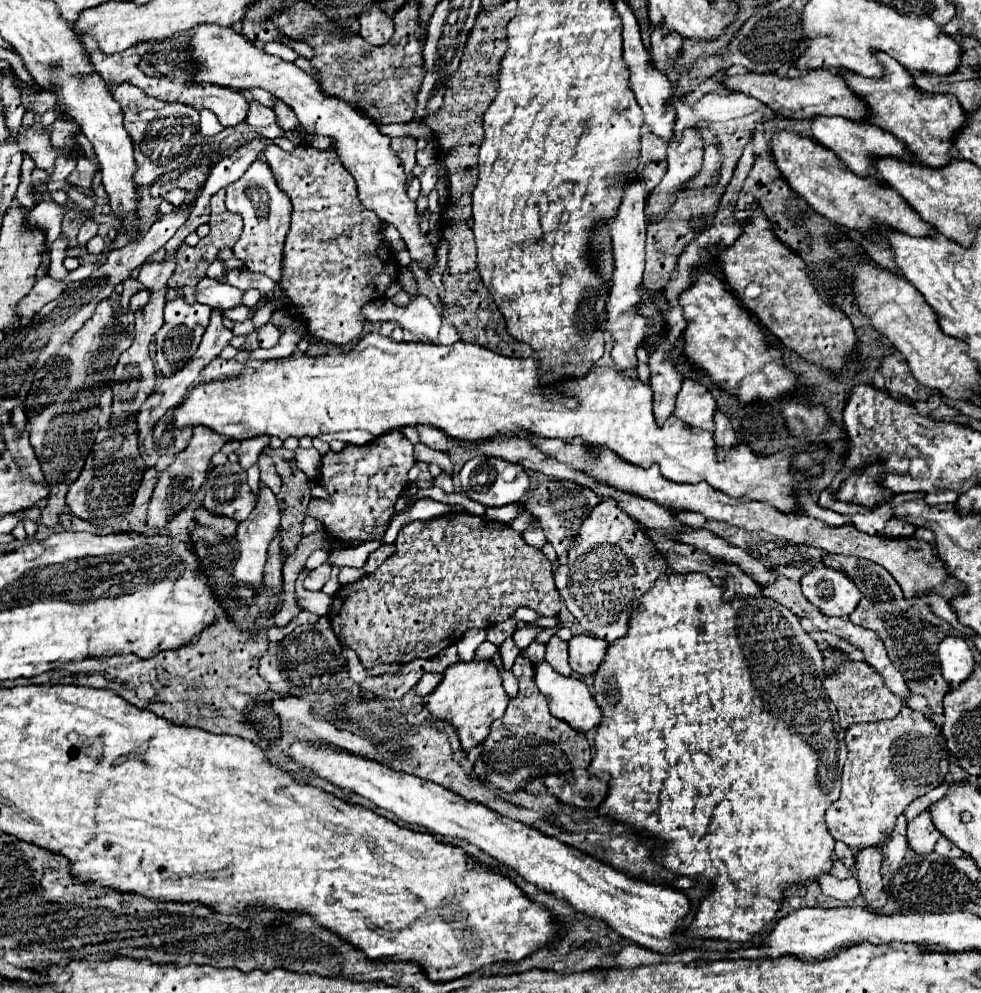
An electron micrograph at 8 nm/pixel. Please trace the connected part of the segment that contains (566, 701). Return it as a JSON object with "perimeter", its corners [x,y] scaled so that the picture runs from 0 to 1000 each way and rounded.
{"perimeter":[[[552,666],[546,670],[546,690],[557,702],[565,722],[593,736],[601,736],[612,728],[612,712],[595,686],[587,682],[575,682],[557,666]]]}

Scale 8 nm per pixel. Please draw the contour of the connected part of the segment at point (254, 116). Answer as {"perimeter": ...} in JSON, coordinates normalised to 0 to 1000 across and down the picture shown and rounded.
{"perimeter":[[[247,92],[249,98],[255,102],[255,112],[253,112],[253,118],[251,118],[251,124],[257,126],[257,128],[273,128],[281,122],[281,116],[275,108],[269,108],[265,106],[263,102],[259,102],[259,98],[251,92]]]}

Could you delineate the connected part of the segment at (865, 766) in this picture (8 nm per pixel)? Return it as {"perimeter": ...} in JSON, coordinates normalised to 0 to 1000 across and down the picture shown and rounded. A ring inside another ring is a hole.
{"perimeter":[[[926,710],[907,726],[866,730],[862,750],[864,766],[858,776],[856,805],[850,815],[842,817],[842,829],[850,845],[860,847],[869,857],[877,857],[901,849],[926,809],[962,787],[966,756],[958,734]]]}

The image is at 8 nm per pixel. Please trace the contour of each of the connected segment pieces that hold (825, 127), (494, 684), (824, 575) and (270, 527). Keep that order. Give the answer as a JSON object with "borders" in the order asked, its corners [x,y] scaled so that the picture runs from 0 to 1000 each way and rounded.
{"borders":[[[[834,116],[834,118],[826,120],[826,126],[828,126],[830,140],[836,146],[840,146],[842,150],[850,152],[864,166],[864,170],[875,174],[875,176],[887,174],[887,158],[917,158],[922,162],[932,162],[932,158],[926,154],[926,150],[922,148],[919,142],[915,142],[905,132],[901,132],[889,124],[873,124],[873,122],[866,122],[862,118],[838,118],[838,116]]],[[[477,666],[477,668],[463,668],[453,676],[453,684],[446,688],[446,692],[436,700],[436,706],[432,708],[432,714],[449,726],[459,728],[467,742],[471,756],[477,758],[479,754],[487,752],[495,740],[497,732],[504,724],[512,722],[512,718],[518,712],[516,696],[512,692],[512,684],[508,680],[508,674],[502,666]]],[[[842,569],[830,571],[828,575],[818,579],[815,589],[818,599],[840,619],[848,621],[866,619],[877,605],[875,591],[862,581],[858,573],[854,575]]],[[[265,488],[265,496],[263,496],[263,507],[259,511],[259,515],[255,517],[255,521],[251,521],[241,535],[241,543],[245,547],[245,559],[241,565],[241,571],[236,575],[236,581],[241,583],[241,589],[249,589],[249,591],[257,591],[257,593],[265,593],[267,591],[267,573],[271,567],[271,553],[275,549],[275,545],[283,539],[283,529],[285,529],[285,513],[281,507],[279,496]]]]}

